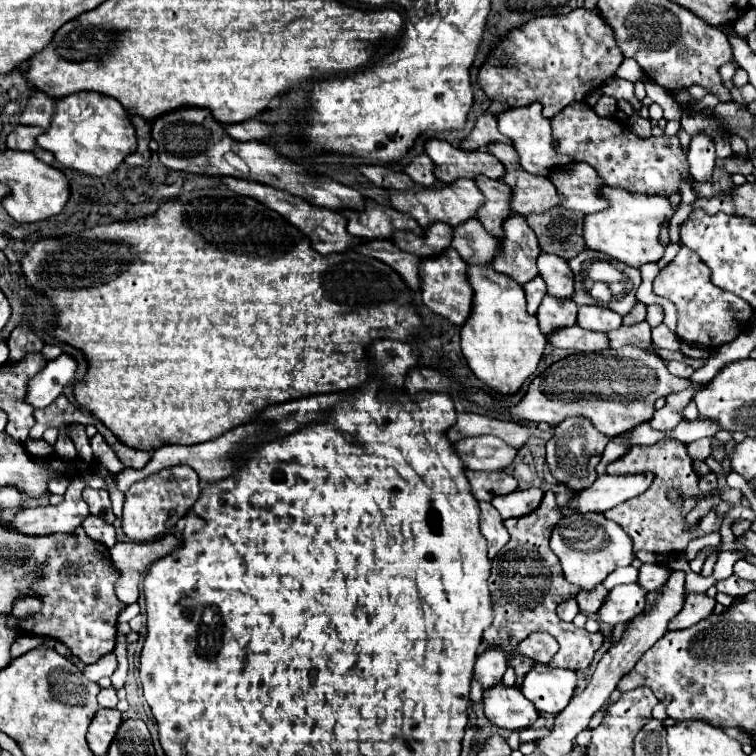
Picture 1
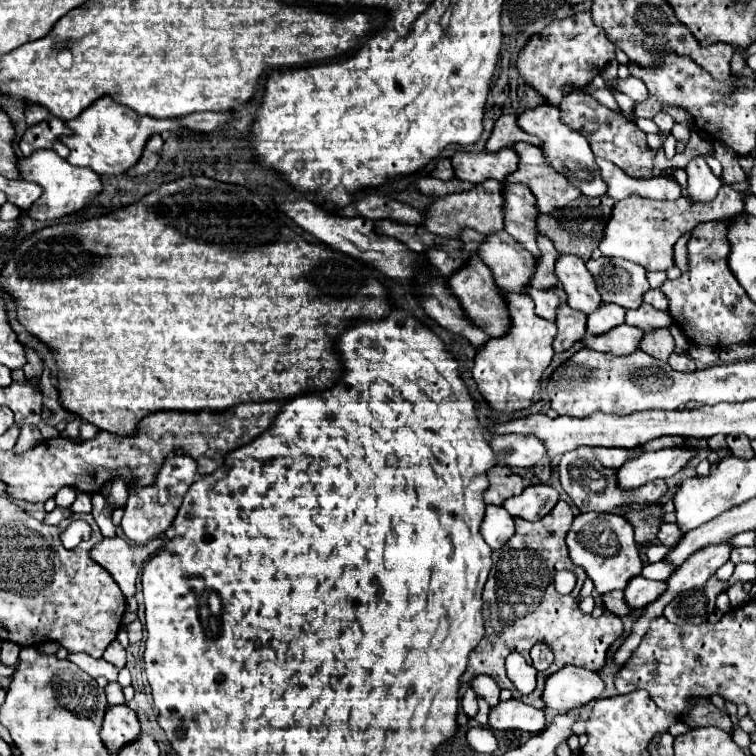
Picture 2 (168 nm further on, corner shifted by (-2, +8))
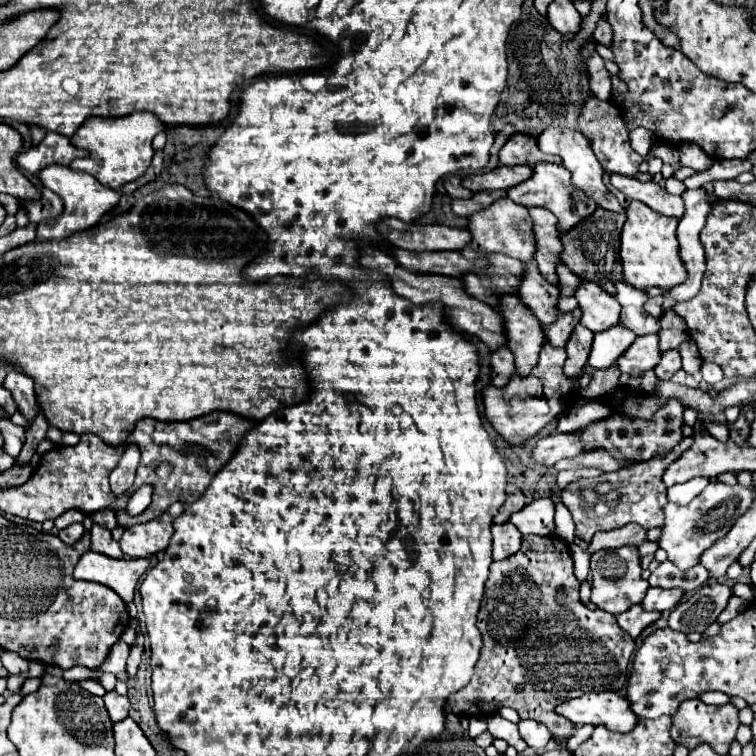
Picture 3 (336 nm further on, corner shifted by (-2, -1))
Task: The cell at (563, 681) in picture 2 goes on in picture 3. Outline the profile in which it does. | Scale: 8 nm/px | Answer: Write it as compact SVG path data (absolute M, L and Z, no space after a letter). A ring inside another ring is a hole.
M599 692L599 694L583 694L571 702L559 706L557 714L569 718L573 724L591 724L591 726L607 726L613 732L631 732L639 718L631 710L631 704L625 696L617 692Z

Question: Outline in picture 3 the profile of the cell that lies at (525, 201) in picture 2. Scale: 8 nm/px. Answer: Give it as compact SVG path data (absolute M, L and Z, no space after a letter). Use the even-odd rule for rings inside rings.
M529 208L529 214L535 220L535 242L537 242L535 260L539 264L539 272L547 282L557 286L559 278L555 268L561 262L563 252L563 244L557 232L557 218L543 208Z

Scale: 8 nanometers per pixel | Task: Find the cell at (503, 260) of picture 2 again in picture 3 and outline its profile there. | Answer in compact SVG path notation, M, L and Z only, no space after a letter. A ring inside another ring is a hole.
M525 262L527 274L519 286L519 298L531 312L543 322L553 324L557 320L557 304L559 304L559 288L549 284L537 270L537 262Z

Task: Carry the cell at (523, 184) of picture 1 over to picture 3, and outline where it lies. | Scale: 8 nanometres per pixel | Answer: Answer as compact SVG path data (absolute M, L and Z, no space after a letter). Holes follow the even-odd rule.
M537 164L535 168L535 174L533 178L529 178L529 182L521 182L519 186L513 186L511 190L507 190L507 196L525 206L525 208L531 208L531 206L541 206L541 208L547 208L551 210L557 220L559 220L559 232L569 232L571 228L575 228L581 220L589 218L595 208L597 208L597 202L593 202L583 190L575 188L571 184L571 172L563 166L557 166L557 164Z

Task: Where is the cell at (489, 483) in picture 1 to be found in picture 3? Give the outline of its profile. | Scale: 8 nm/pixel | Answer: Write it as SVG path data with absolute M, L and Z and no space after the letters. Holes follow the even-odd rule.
M509 486L509 490L507 490L507 500L505 500L503 506L499 508L499 512L497 512L497 516L495 516L495 524L507 524L507 522L509 522L509 516L511 516L513 512L519 512L523 506L525 506L525 496L523 496L523 492L521 492L519 488L515 488L515 486Z

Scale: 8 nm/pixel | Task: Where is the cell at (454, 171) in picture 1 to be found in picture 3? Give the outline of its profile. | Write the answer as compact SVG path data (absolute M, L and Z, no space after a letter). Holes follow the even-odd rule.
M499 166L487 174L473 174L463 178L463 186L469 188L471 192L481 192L481 190L507 190L513 188L533 176L531 166Z

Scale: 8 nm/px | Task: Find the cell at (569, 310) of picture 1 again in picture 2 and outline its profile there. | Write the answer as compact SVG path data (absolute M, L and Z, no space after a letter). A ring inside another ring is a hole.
M565 303L557 307L555 323L557 323L557 337L553 341L555 351L569 349L585 333L585 313L579 313L577 309L571 309Z

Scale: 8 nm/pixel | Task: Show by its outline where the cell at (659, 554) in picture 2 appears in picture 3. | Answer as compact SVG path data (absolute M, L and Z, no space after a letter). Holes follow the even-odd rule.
M723 482L709 484L687 506L677 506L677 504L669 502L663 508L665 524L663 524L663 530L661 530L657 544L659 544L661 550L667 552L667 558L677 568L687 570L691 566L697 566L701 554L731 530L733 522L743 512L747 512L751 502L753 502L753 490L751 488L743 488L739 484L737 486L725 486Z

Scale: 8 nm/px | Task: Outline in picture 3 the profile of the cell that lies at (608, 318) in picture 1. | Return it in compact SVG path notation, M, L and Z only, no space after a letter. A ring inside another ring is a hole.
M613 326L611 330L605 330L603 334L595 334L593 350L589 356L589 366L593 370L607 370L617 364L617 358L623 356L623 352L633 344L637 336L631 334L625 326Z

